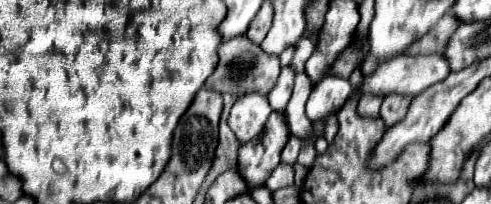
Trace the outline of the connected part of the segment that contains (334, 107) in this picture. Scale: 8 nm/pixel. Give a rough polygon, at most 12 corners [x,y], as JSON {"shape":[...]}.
{"shape":[[327,75],[307,101],[317,121],[339,111],[351,93],[343,77]]}

